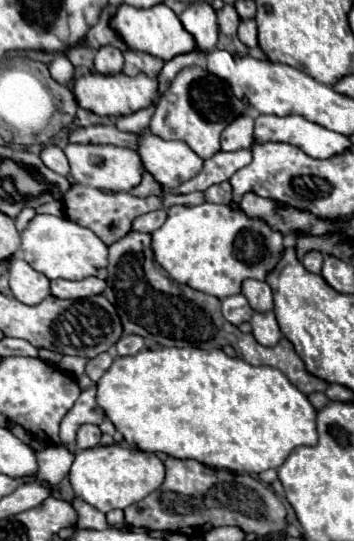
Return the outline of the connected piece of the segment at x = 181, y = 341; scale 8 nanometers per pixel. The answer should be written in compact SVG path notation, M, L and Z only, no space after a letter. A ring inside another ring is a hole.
M128 233L114 245L110 245L108 255L108 277L106 277L106 299L114 303L118 309L118 315L124 325L124 333L134 333L144 337L148 343L156 343L162 347L200 347L200 349L216 349L224 345L232 345L236 349L236 355L252 365L270 365L280 369L294 387L298 387L302 393L314 393L314 391L326 391L328 381L318 379L316 375L310 375L302 363L302 359L296 355L294 345L288 339L280 339L274 347L260 345L252 333L244 335L238 327L232 323L226 323L220 313L220 301L218 297L194 291L192 287L180 287L176 285L166 271L154 261L152 249L150 249L150 235L146 233Z

